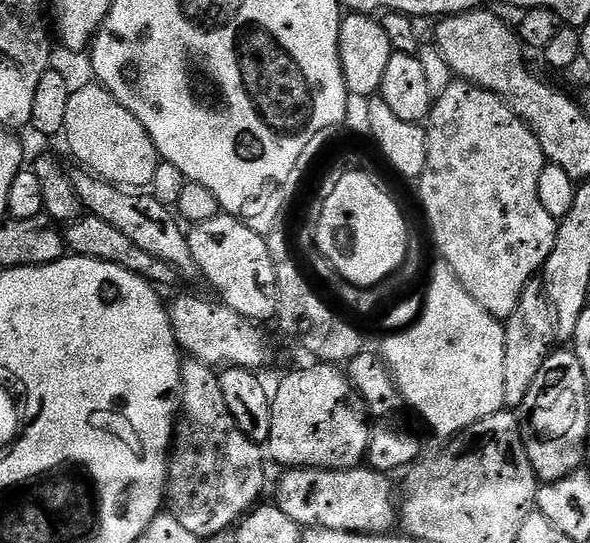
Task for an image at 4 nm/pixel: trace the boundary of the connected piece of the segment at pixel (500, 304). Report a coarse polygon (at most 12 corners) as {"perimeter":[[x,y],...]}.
{"perimeter":[[496,93],[433,100],[417,180],[430,235],[499,321],[559,220],[548,162]]}

